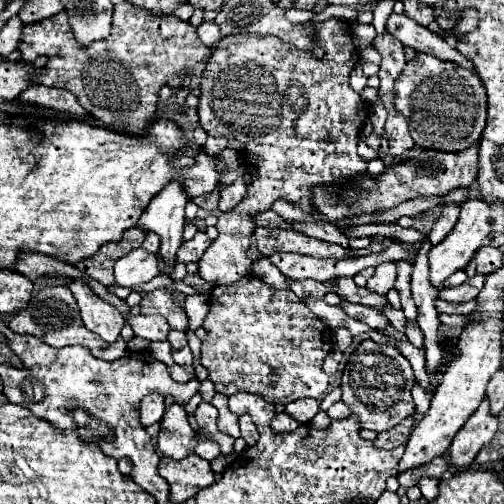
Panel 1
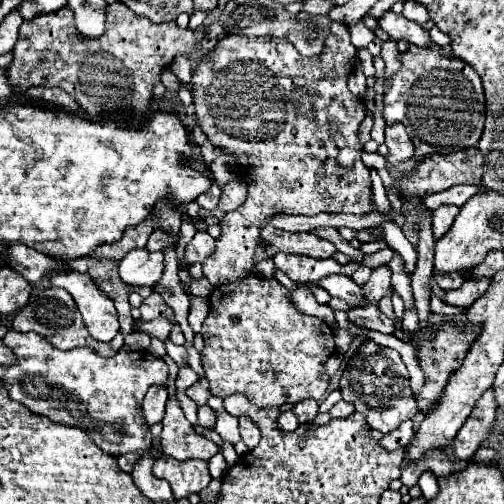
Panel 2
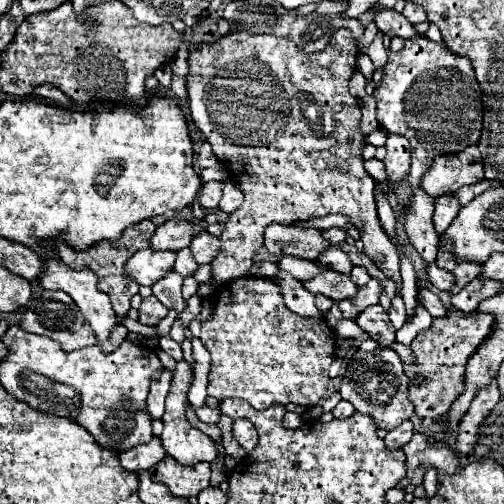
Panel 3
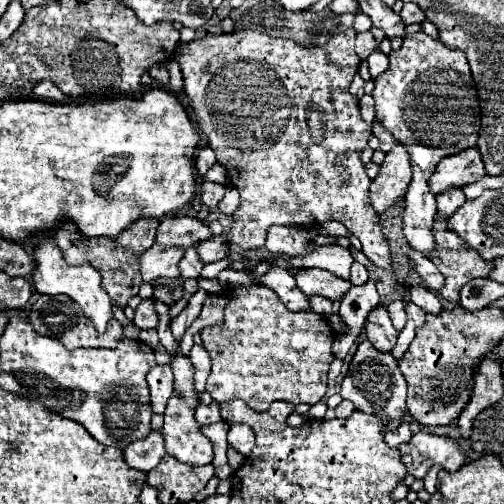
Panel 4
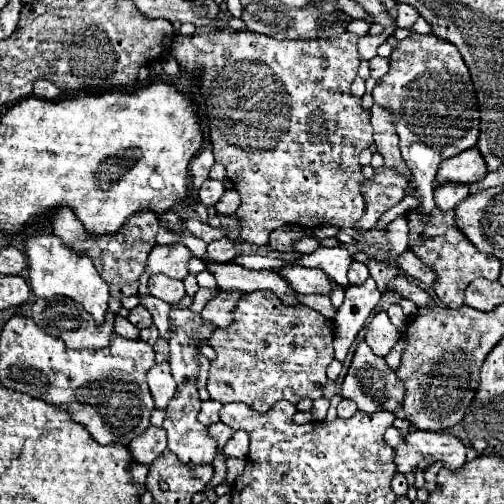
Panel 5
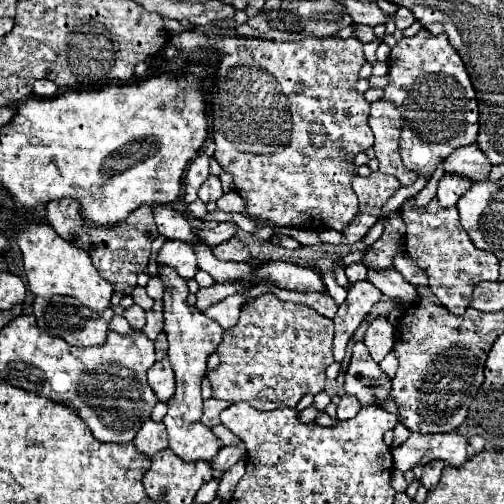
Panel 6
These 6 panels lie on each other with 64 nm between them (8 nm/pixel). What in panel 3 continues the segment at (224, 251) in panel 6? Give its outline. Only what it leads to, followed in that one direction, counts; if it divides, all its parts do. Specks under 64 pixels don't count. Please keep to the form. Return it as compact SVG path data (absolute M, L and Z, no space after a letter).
M206 230L194 236L194 240L190 242L190 252L198 264L210 264L210 260L214 260L214 256L218 254L218 248L220 240L210 236Z

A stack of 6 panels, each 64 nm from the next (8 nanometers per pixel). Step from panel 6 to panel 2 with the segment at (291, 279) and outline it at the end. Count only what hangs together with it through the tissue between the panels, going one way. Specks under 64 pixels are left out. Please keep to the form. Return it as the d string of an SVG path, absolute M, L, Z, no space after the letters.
M332 274L326 276L322 282L318 282L330 296L338 296L348 304L362 304L364 306L364 294L360 290L360 286L354 284L354 280L350 276L344 274Z

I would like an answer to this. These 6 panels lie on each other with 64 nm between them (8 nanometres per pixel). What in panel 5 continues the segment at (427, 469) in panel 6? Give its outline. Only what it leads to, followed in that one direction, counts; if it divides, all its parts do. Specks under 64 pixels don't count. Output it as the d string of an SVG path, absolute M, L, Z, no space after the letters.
M436 462L436 464L432 464L432 466L428 466L426 470L424 470L424 478L426 478L426 490L428 492L432 492L434 488L436 488L436 474L438 474L438 470L442 468L442 464L440 462Z

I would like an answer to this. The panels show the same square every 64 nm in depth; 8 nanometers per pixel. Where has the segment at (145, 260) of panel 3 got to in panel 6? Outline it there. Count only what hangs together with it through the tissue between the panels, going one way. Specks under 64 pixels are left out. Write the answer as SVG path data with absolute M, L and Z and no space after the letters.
M170 240L162 246L162 250L156 256L156 266L160 268L172 268L178 272L182 278L194 278L198 264L196 264L196 254L190 244L180 242L180 240Z

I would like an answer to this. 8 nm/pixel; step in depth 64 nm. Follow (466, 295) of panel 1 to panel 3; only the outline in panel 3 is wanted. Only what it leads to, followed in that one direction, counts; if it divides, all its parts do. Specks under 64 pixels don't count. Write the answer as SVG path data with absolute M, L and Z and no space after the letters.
M474 278L472 282L468 282L458 294L450 296L450 302L456 310L462 310L466 314L474 312L476 306L490 298L496 296L502 290L502 284L498 284L496 280L488 280L488 278Z

